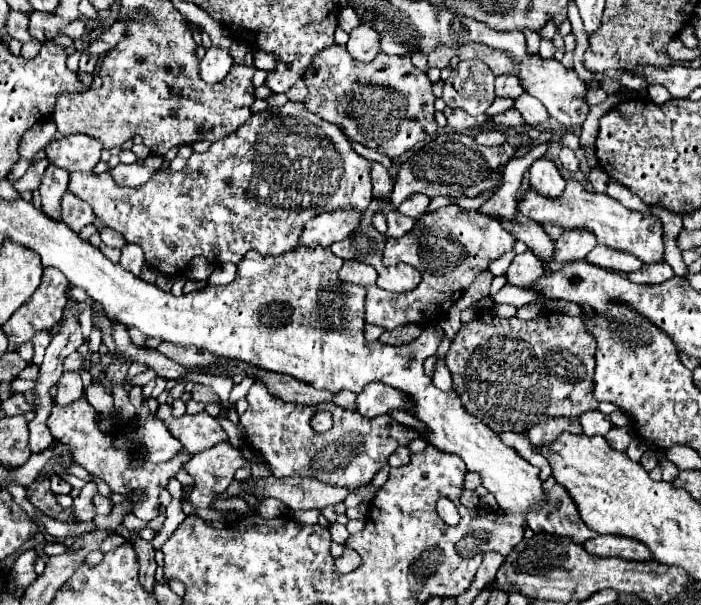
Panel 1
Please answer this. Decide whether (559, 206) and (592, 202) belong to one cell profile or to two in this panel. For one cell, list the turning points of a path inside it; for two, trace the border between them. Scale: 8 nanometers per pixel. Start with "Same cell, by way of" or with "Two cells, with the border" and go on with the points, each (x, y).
Same cell, by way of (574, 203)

